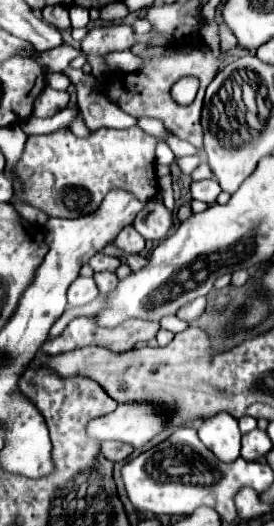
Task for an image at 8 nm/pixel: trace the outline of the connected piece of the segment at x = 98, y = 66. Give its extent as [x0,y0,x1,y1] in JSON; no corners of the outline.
[81,25,135,77]

